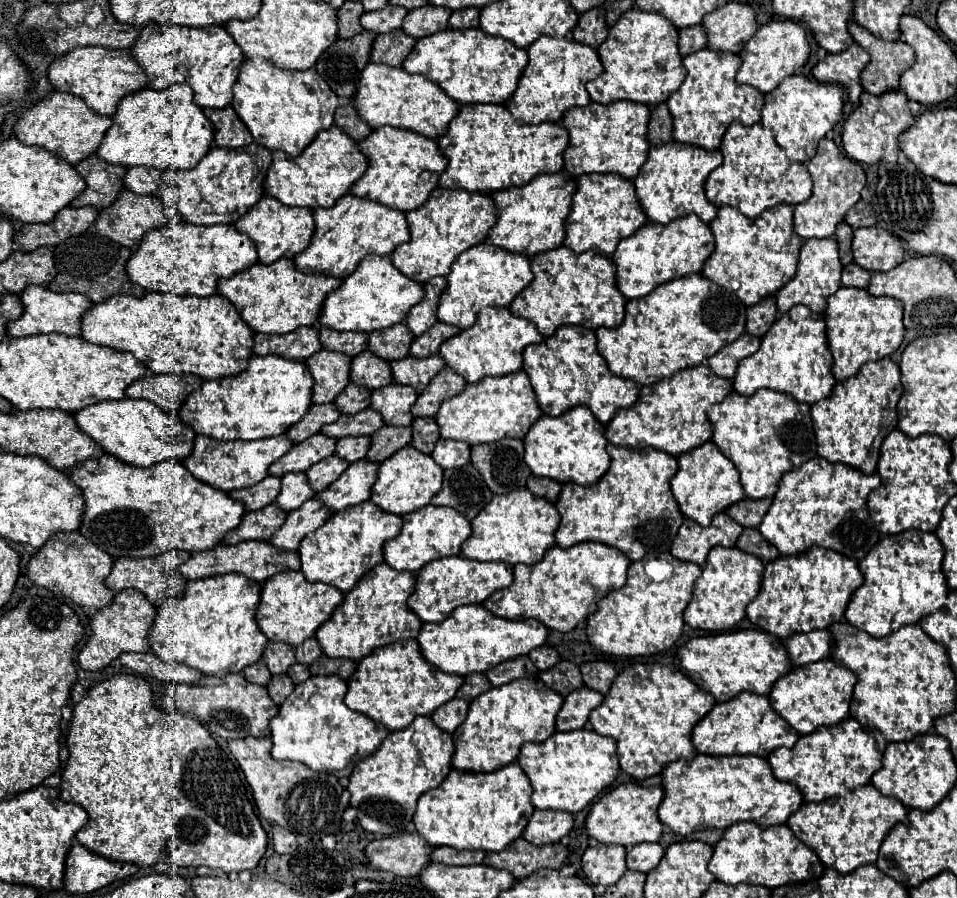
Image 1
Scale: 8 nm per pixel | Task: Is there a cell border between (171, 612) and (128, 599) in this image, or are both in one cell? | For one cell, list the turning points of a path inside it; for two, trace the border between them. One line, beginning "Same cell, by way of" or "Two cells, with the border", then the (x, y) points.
Two cells, with the border (150, 651), (150, 642), (148, 639), (148, 635), (149, 630), (153, 627), (153, 624), (155, 623), (157, 607)

